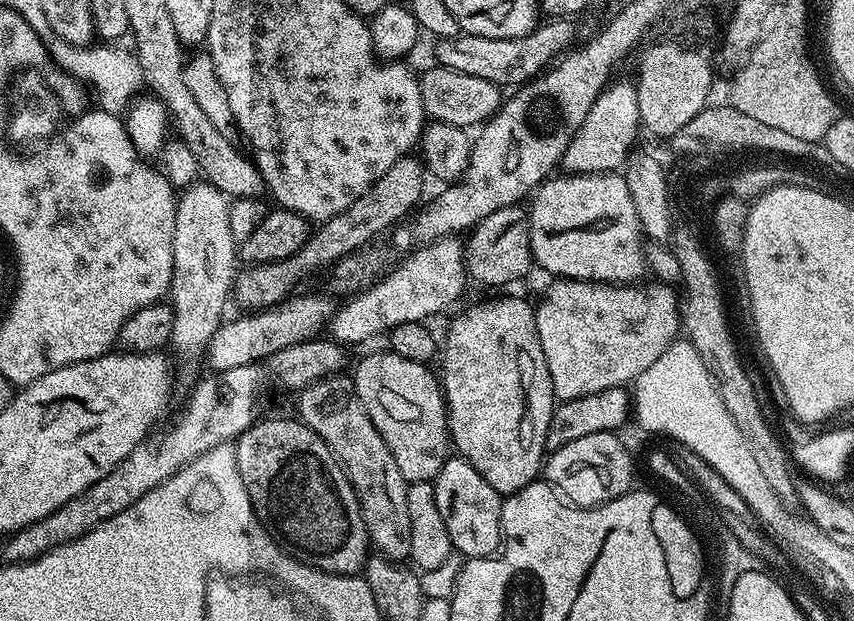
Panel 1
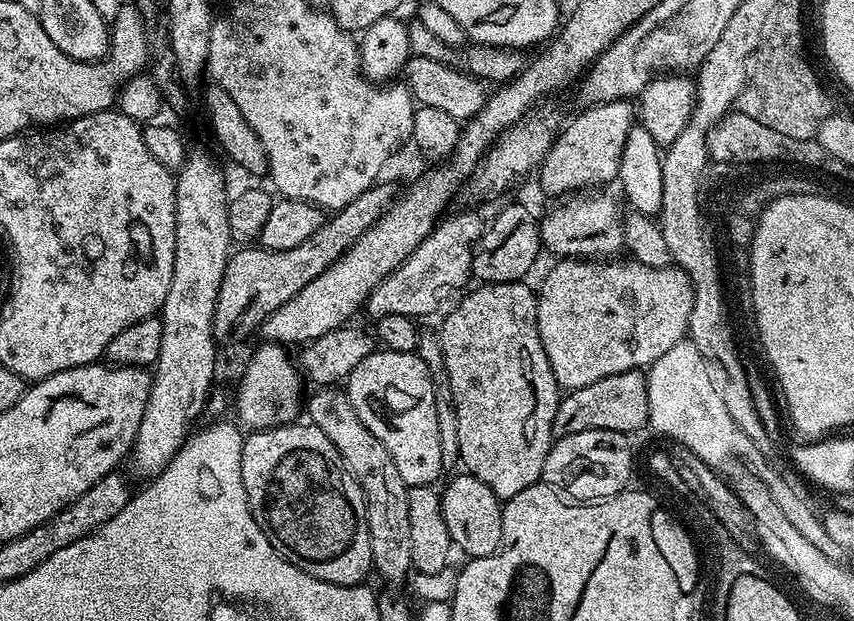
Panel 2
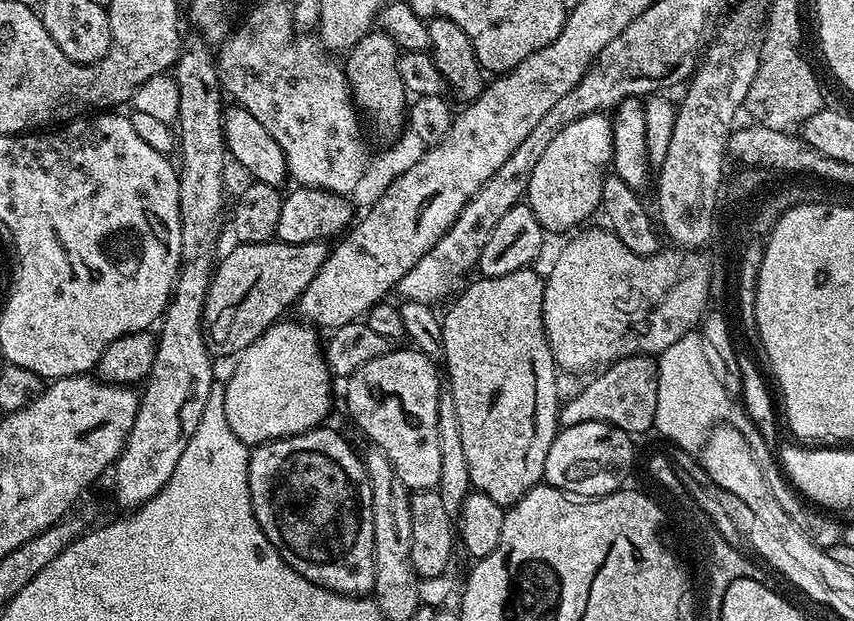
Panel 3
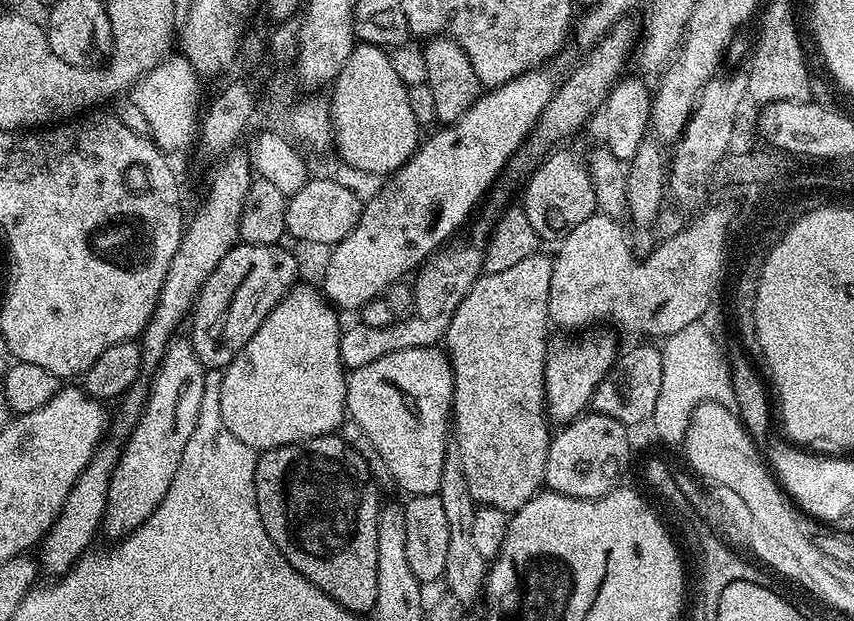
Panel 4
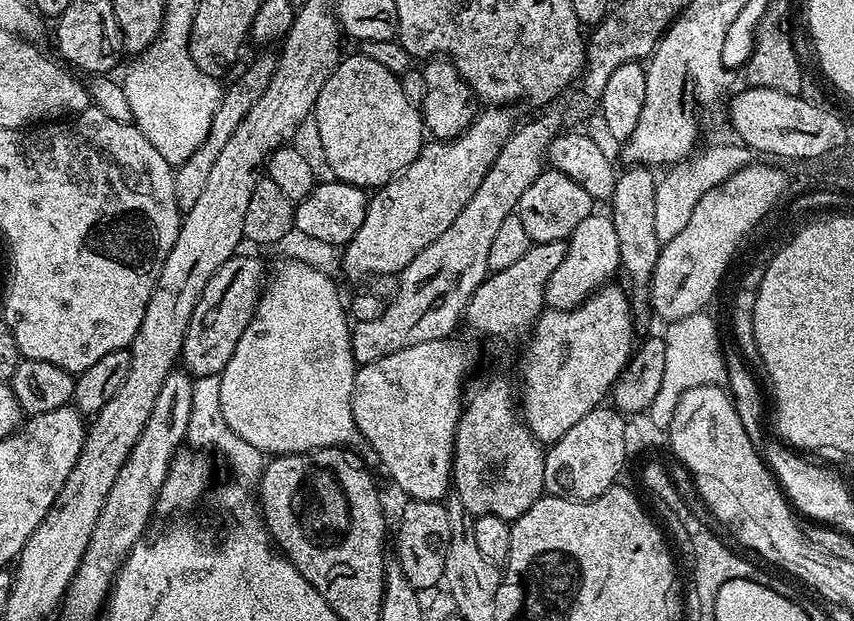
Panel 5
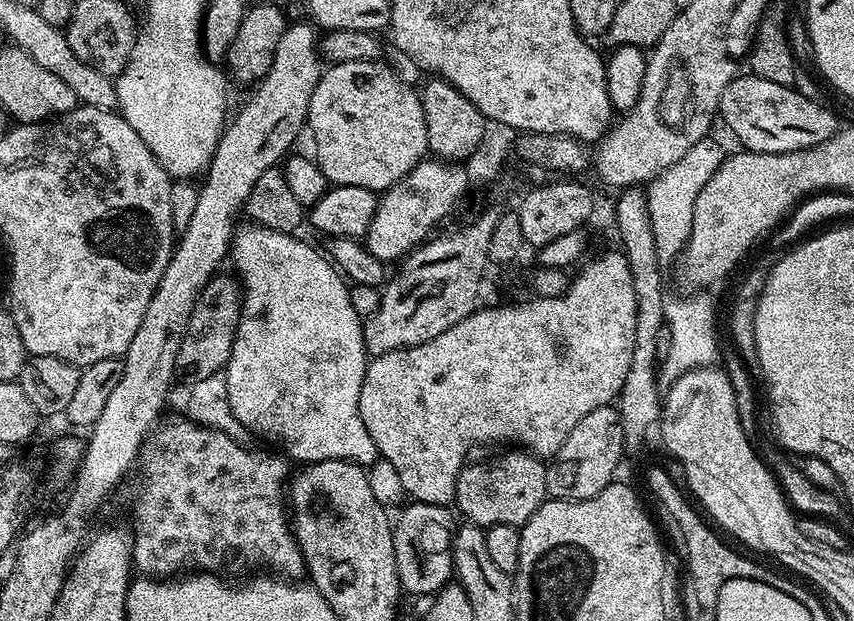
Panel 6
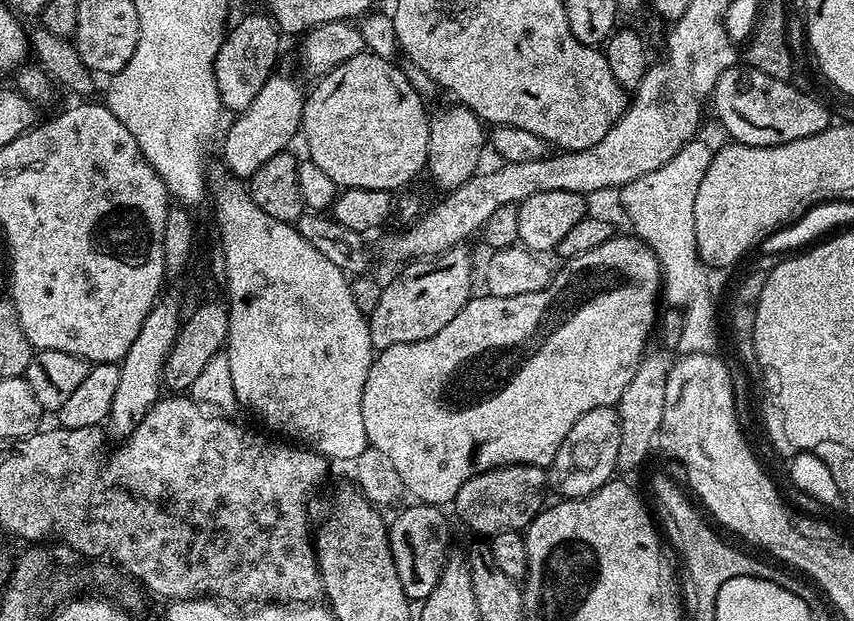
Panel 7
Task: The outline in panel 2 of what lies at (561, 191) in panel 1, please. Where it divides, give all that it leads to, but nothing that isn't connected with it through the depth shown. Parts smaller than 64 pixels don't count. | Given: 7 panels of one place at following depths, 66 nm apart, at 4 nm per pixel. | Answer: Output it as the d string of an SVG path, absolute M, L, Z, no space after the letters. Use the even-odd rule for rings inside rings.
M572 194L567 197L557 208L549 210L539 221L540 239L543 247L553 252L556 258L579 258L581 260L599 260L616 258L625 251L624 245L624 216L616 205L612 196L600 196L604 194Z

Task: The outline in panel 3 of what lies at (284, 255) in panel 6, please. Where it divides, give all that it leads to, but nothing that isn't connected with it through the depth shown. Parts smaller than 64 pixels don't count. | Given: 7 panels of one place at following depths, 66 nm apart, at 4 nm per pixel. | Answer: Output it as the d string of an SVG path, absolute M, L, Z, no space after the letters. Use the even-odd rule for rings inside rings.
M281 318L271 324L258 339L246 346L246 350L235 357L232 377L224 384L226 422L230 422L230 430L238 434L240 441L249 446L267 444L270 440L296 436L299 432L321 427L332 408L334 377L324 363L322 340L316 337L317 329L299 319L288 319Z

